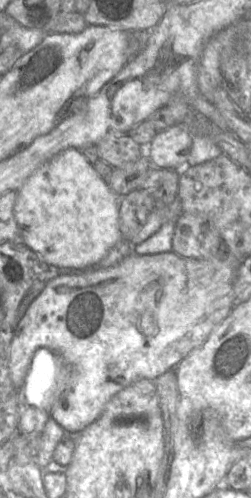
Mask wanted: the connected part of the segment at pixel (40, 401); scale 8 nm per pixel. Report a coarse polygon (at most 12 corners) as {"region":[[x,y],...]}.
{"region":[[53,351],[34,354],[24,380],[26,402],[50,412],[61,369]]}

